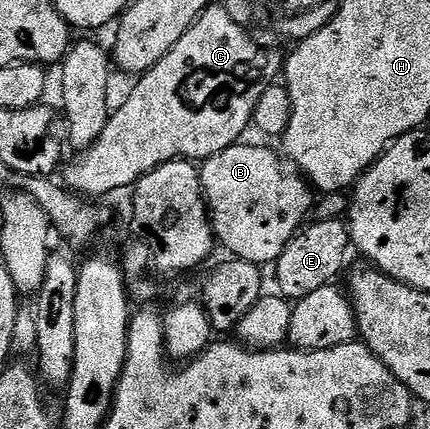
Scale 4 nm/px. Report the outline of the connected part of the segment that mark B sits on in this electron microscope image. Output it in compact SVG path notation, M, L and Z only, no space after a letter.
M246 144L233 145L220 151L220 155L212 155L207 161L201 162L200 176L208 206L210 228L214 231L217 244L221 248L223 245L230 252L231 258L266 267L269 261L270 264L277 262L278 256L307 224L306 216L310 213L310 205L306 200L312 194L312 189L307 178L288 167L287 162L277 152L274 154L262 145Z

